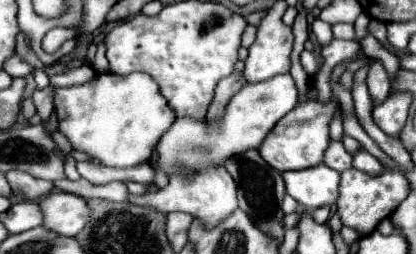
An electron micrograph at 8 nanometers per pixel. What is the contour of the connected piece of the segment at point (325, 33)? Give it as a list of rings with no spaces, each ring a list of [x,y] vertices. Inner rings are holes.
[[[315,19],[313,23],[311,23],[311,33],[315,35],[315,39],[317,39],[317,43],[321,45],[321,47],[325,47],[325,45],[329,45],[331,43],[331,25],[329,23],[325,23],[325,21],[319,21],[319,19]]]

